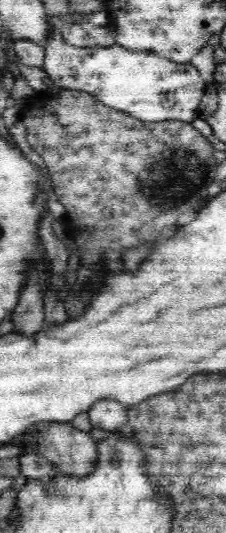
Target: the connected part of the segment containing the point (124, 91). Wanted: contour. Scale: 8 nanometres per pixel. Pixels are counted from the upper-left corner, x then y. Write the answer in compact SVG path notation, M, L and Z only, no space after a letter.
M49 16L53 30L51 38L44 44L45 61L43 70L54 82L56 87L62 89L76 89L89 92L94 95L102 104L128 113L134 118L146 122L160 122L161 120L183 120L191 123L200 117L200 100L206 94L206 81L202 79L200 72L191 64L174 62L170 59L161 57L152 51L132 51L120 45L109 47L88 47L78 48L64 41L61 28L55 26L56 19Z

